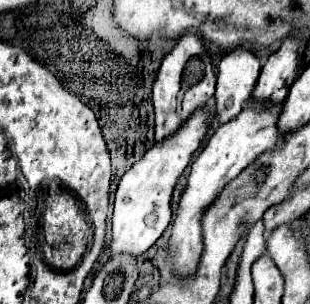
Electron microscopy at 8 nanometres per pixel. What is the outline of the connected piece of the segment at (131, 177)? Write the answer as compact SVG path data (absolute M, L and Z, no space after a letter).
M205 105L195 111L191 119L163 143L155 143L153 149L145 153L119 181L115 193L115 211L113 211L113 231L111 231L111 255L143 255L167 229L171 221L171 193L173 187L187 167L191 155L201 147L201 141L215 119L213 105Z

